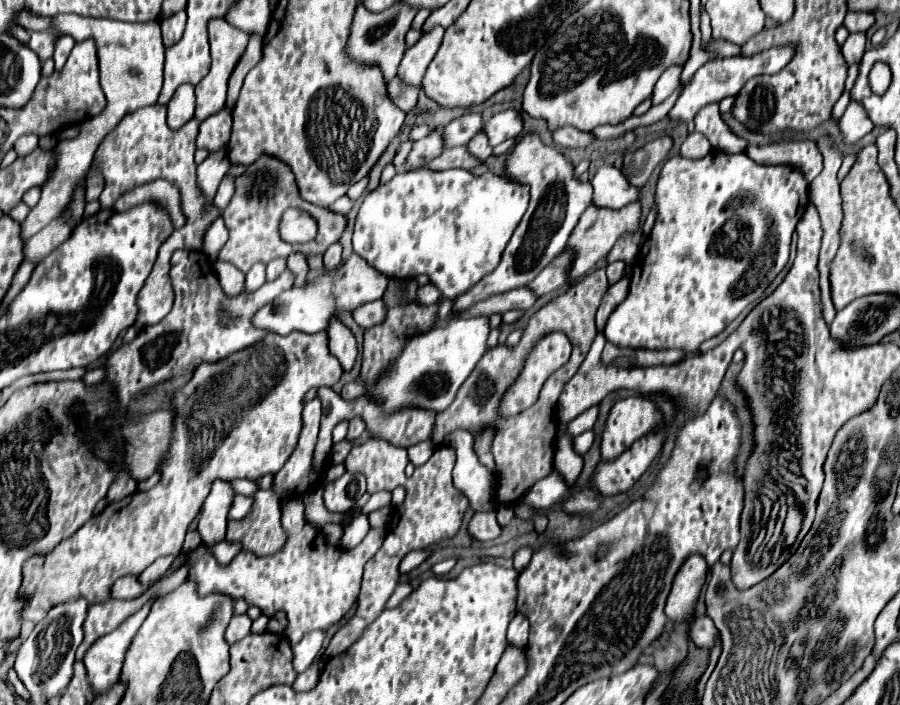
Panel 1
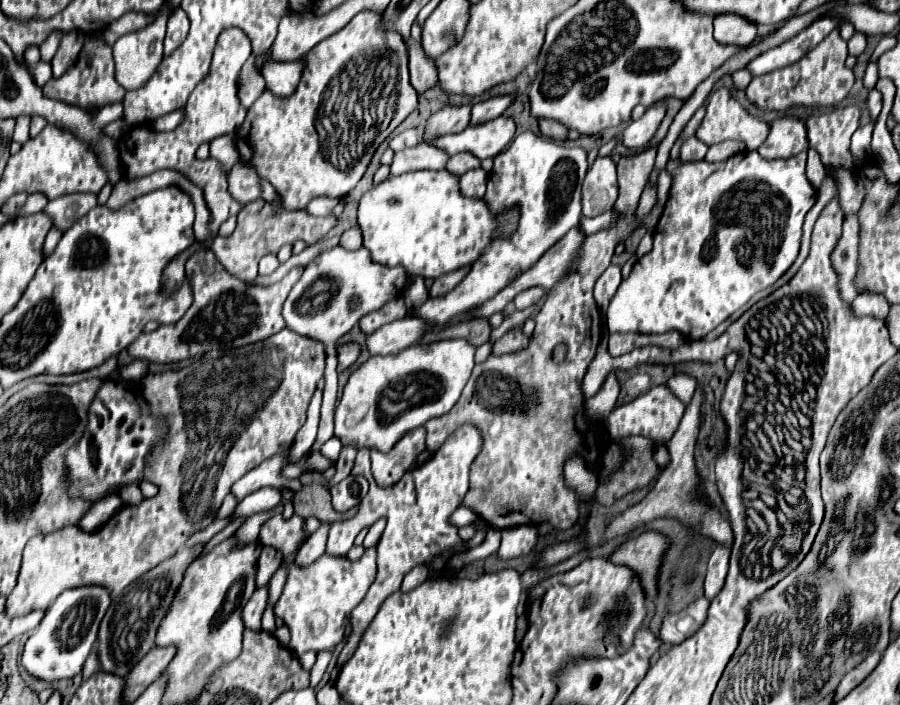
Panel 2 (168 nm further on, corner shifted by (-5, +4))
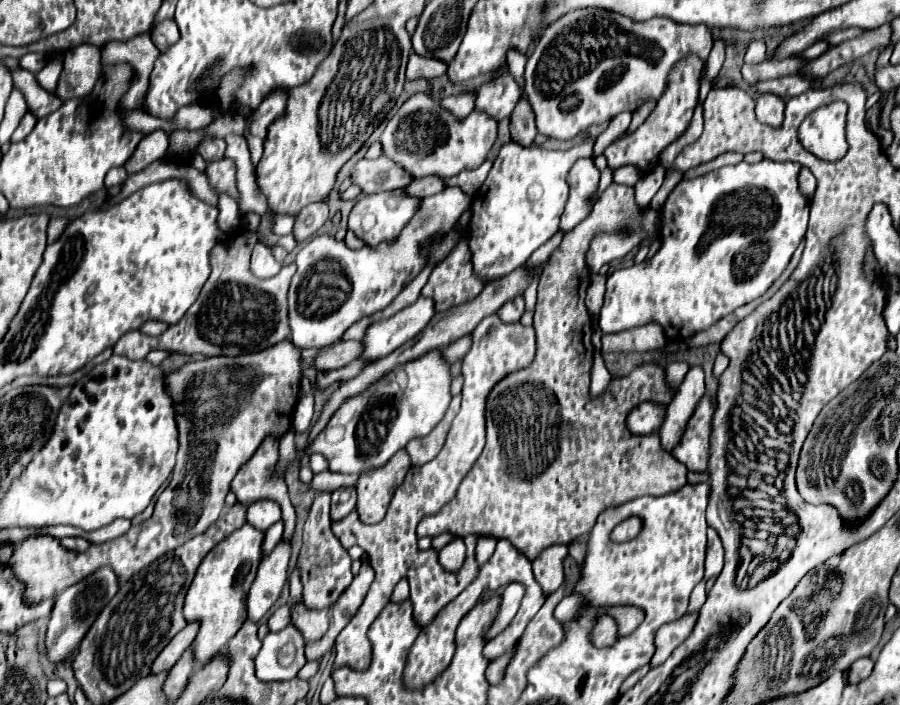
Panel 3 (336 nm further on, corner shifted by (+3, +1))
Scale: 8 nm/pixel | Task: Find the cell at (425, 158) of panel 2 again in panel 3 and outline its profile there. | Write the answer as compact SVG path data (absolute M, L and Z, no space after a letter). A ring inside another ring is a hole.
M380 155L378 159L360 159L352 171L352 179L362 187L362 193L380 193L408 187L412 175L386 155Z

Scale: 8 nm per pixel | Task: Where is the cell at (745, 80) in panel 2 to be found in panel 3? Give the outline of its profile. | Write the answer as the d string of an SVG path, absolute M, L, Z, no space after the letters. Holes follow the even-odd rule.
M763 40L753 41L746 51L744 62L758 64L767 58L767 47Z

